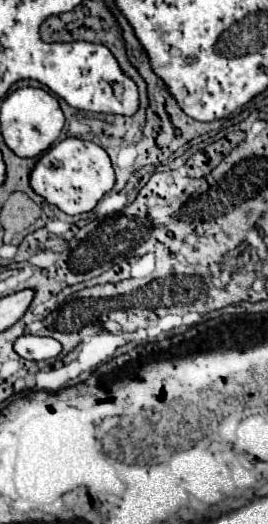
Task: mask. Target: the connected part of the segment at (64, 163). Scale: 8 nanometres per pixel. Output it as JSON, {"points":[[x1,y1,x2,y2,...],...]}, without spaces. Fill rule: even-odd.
{"points":[[55,143,49,153,43,153,37,161,29,183,33,191,45,197,51,205,57,205,67,215,79,215,91,211,99,199,113,189,115,173,103,147,65,147,65,143]]}

